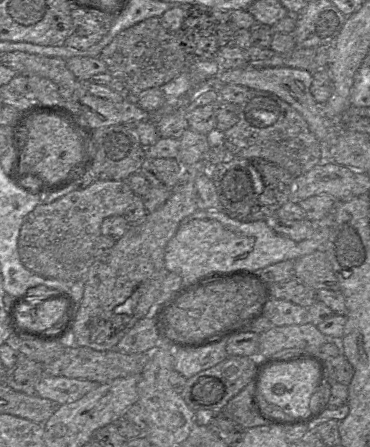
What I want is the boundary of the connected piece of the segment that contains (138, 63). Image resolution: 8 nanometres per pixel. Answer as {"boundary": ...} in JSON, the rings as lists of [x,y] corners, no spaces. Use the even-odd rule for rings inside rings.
{"boundary":[[[160,17],[145,19],[120,31],[98,56],[107,66],[112,77],[123,79],[130,90],[130,97],[154,87],[161,87],[186,70],[189,55],[185,49],[181,29],[173,33],[165,29]]]}

